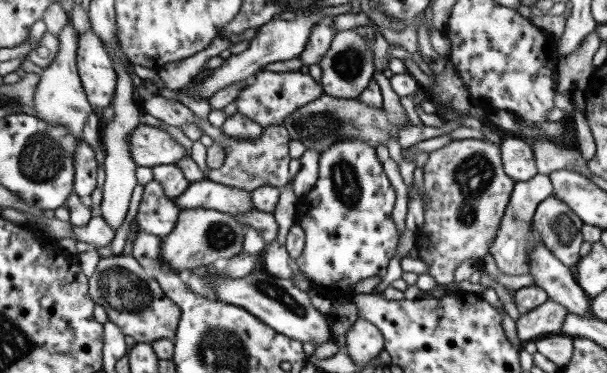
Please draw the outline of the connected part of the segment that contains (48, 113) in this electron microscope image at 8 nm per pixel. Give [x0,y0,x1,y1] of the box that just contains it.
[31,21,95,139]

